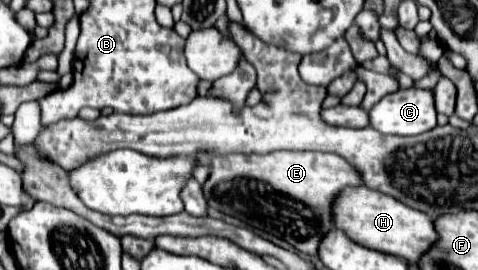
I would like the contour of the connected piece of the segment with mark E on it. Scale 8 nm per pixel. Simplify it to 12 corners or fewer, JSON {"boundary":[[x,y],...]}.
{"boundary":[[337,154],[211,158],[209,208],[317,254],[361,176]]}

